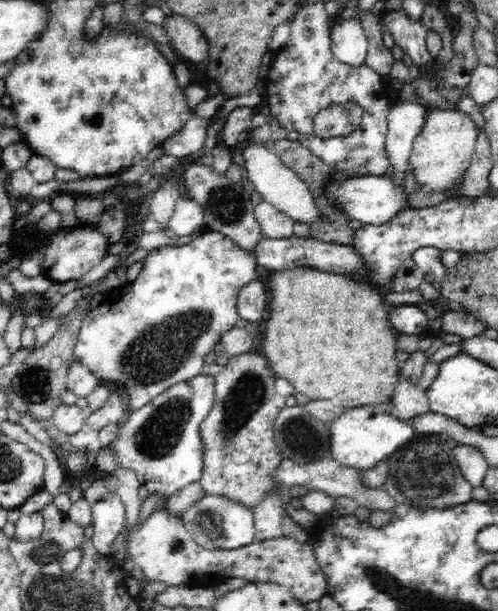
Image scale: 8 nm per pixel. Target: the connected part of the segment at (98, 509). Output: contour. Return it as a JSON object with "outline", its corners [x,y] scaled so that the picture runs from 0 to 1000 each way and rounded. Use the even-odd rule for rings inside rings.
{"outline":[[[203,782],[185,789],[169,815],[183,828],[189,895],[205,910],[223,912],[225,892],[253,858],[249,823],[233,805],[215,802]]]}

